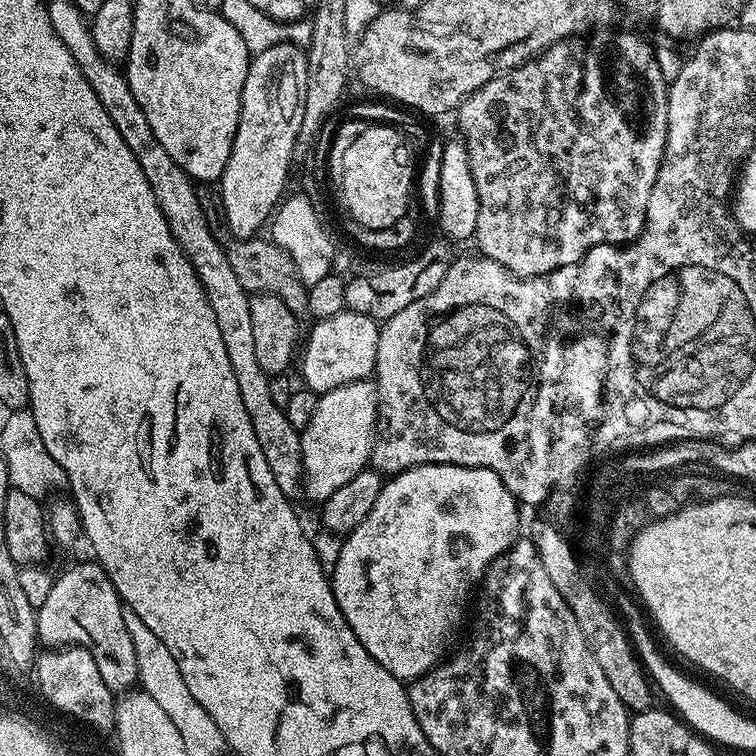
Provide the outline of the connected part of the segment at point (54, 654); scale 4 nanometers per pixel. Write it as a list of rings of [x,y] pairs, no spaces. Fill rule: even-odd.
[[[60,646],[55,650],[44,650],[34,661],[36,680],[40,683],[40,692],[60,712],[89,724],[89,729],[97,733],[108,734],[116,726],[117,697],[102,682],[102,670],[94,662],[94,654],[79,646]]]

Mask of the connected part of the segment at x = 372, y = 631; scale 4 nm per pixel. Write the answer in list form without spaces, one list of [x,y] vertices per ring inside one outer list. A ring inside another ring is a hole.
[[[420,464],[417,468],[408,468],[405,472],[397,472],[391,478],[385,479],[382,490],[378,494],[378,502],[374,502],[374,510],[358,522],[353,532],[343,537],[340,553],[336,556],[336,565],[331,565],[330,579],[332,581],[332,593],[354,634],[358,634],[358,642],[366,646],[366,650],[378,662],[378,666],[386,666],[394,678],[405,682],[417,680],[422,674],[426,674],[437,664],[441,663],[449,655],[453,647],[452,639],[464,620],[464,607],[469,607],[474,596],[474,589],[484,579],[484,571],[491,566],[494,558],[502,555],[509,546],[521,535],[520,532],[521,505],[506,490],[502,478],[494,474],[494,470],[485,468],[467,468],[457,464]]]

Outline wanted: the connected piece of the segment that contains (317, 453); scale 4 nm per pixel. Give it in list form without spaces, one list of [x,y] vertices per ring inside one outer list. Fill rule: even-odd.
[[[371,379],[355,380],[323,393],[316,401],[314,418],[300,434],[302,462],[304,463],[305,497],[323,502],[334,490],[369,463],[372,455],[372,439],[376,436],[376,386]]]

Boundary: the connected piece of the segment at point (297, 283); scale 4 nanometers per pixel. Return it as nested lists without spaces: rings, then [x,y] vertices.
[[[202,184],[197,187],[199,205],[206,214],[207,225],[210,232],[218,243],[225,245],[225,252],[228,256],[230,266],[233,267],[234,274],[238,277],[244,289],[253,295],[276,296],[279,300],[286,302],[286,308],[290,310],[297,320],[304,320],[309,317],[308,289],[309,287],[301,280],[301,276],[294,266],[293,260],[275,241],[262,236],[255,236],[249,240],[240,240],[233,237],[226,222],[226,210],[222,203],[220,191],[210,184]]]

